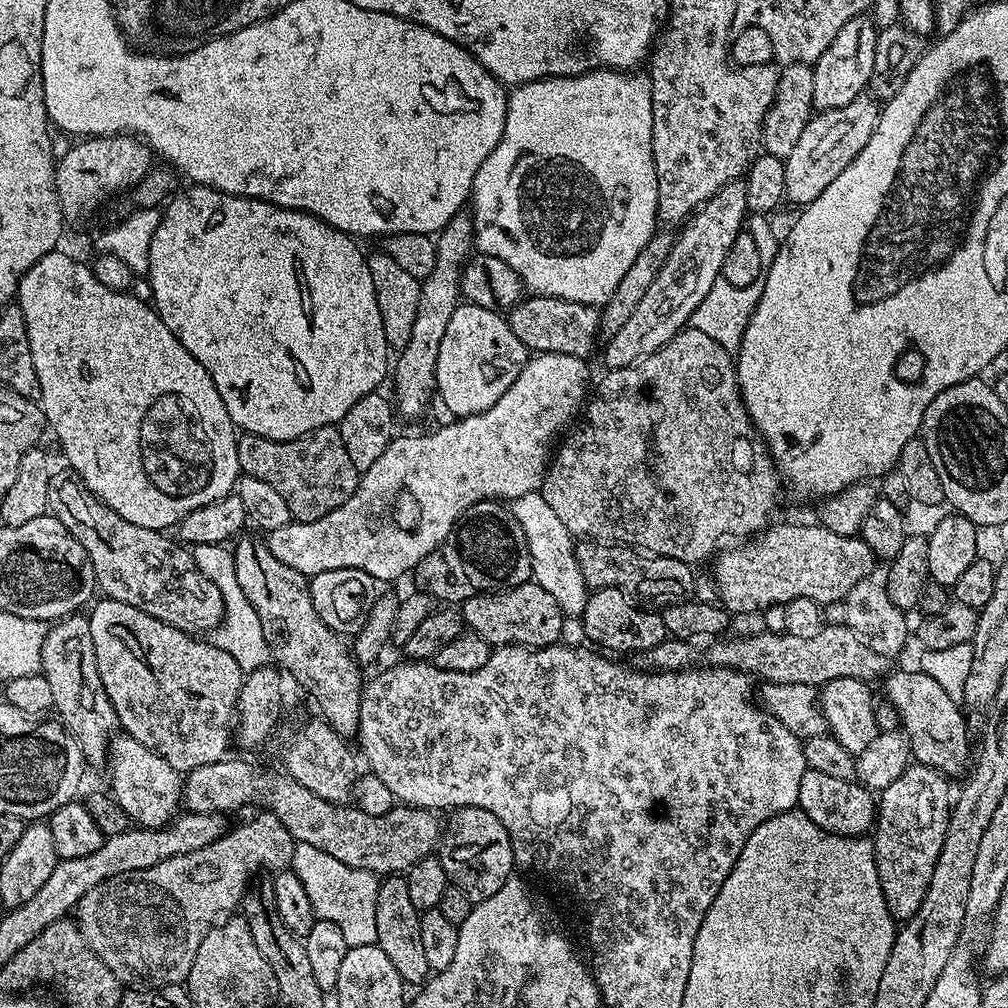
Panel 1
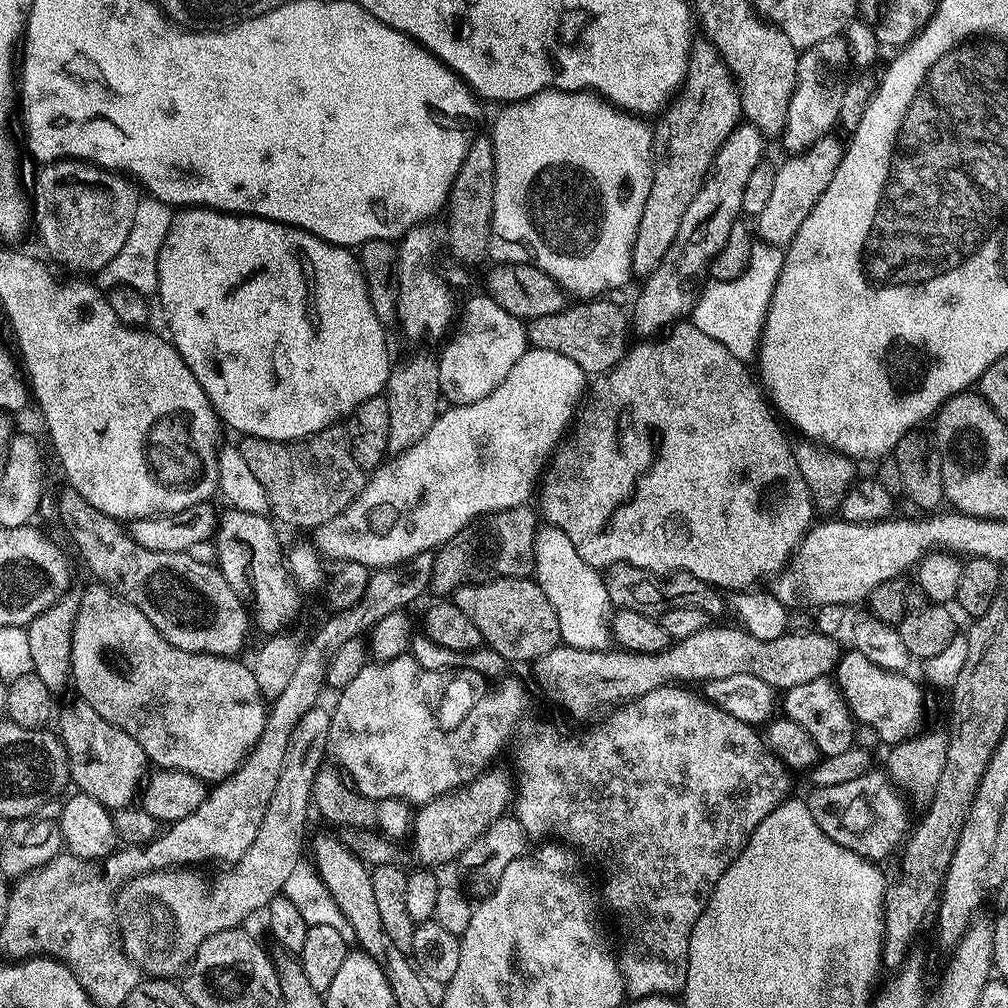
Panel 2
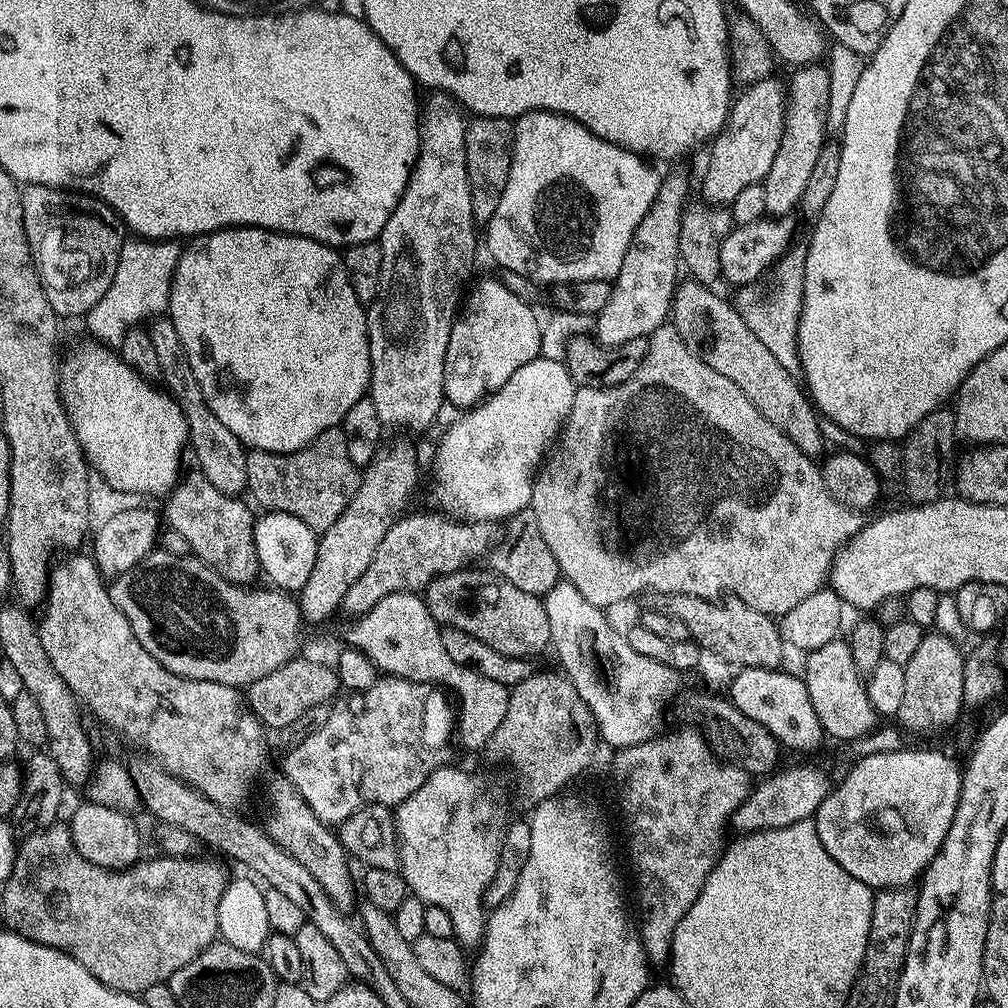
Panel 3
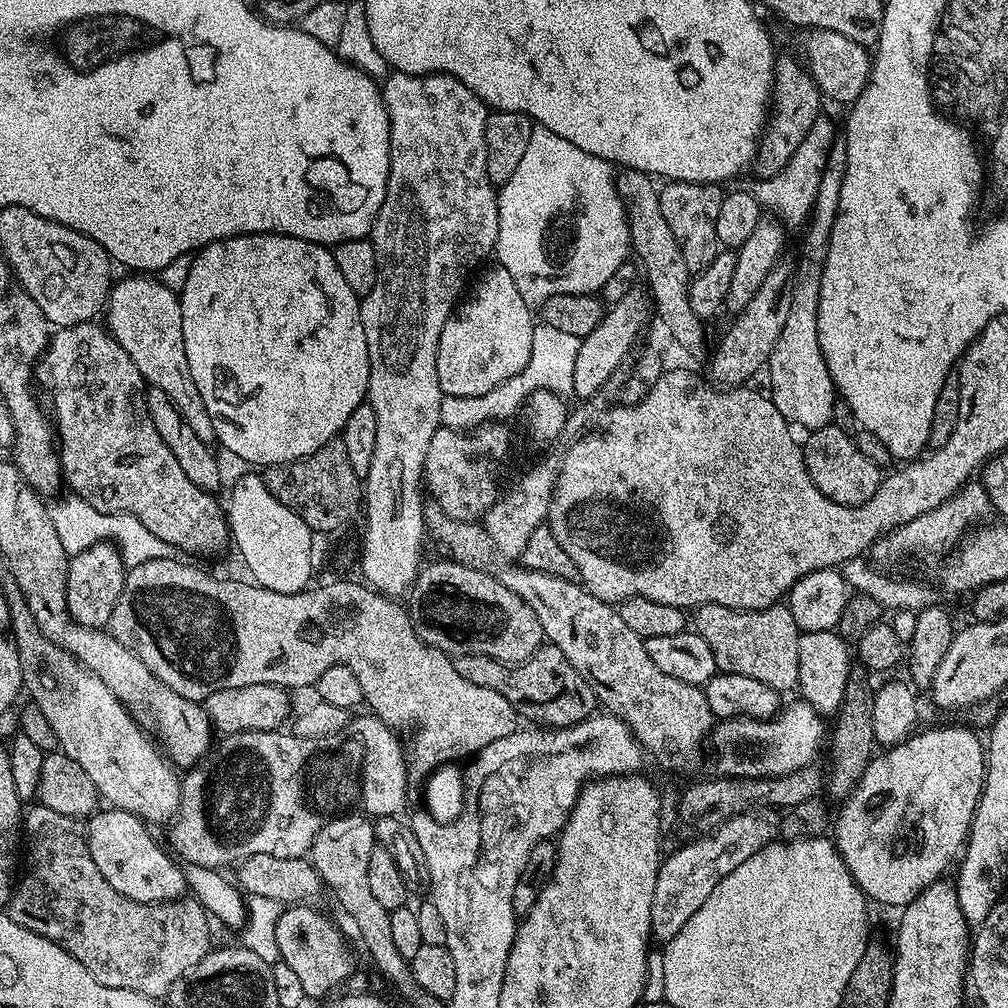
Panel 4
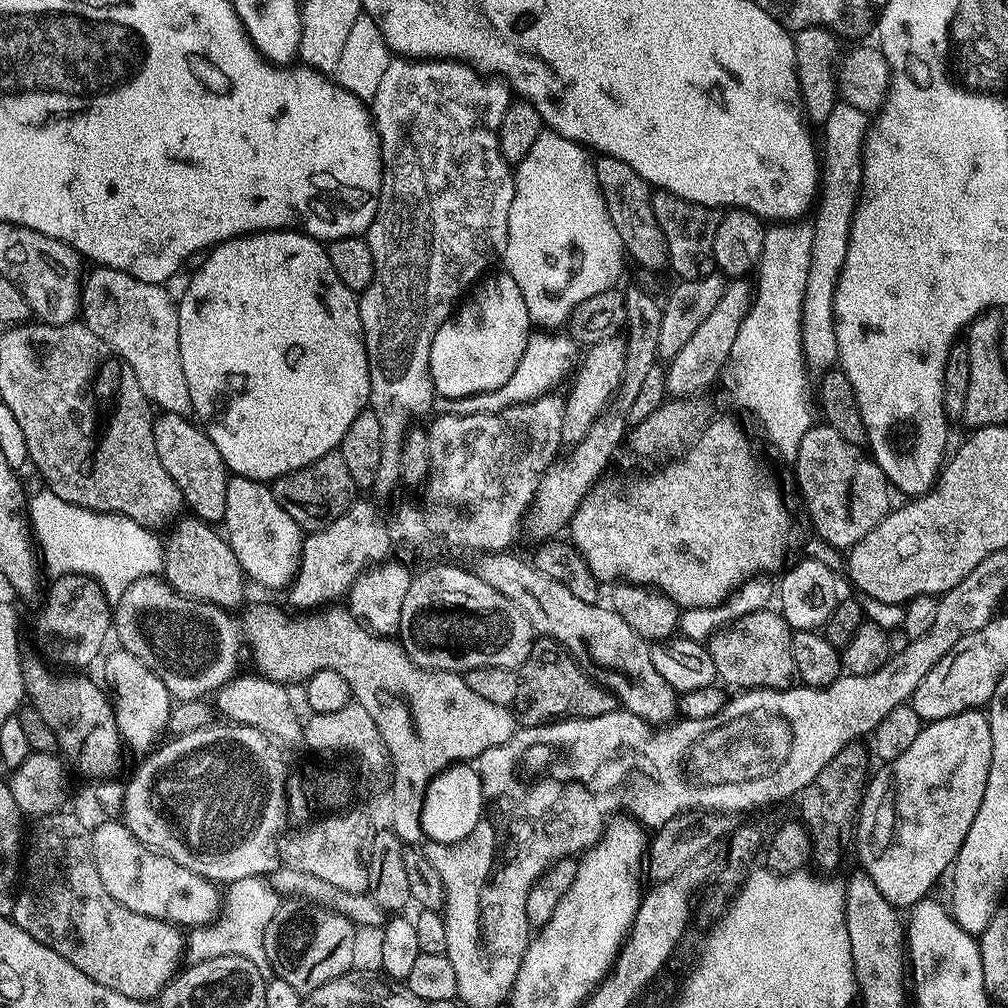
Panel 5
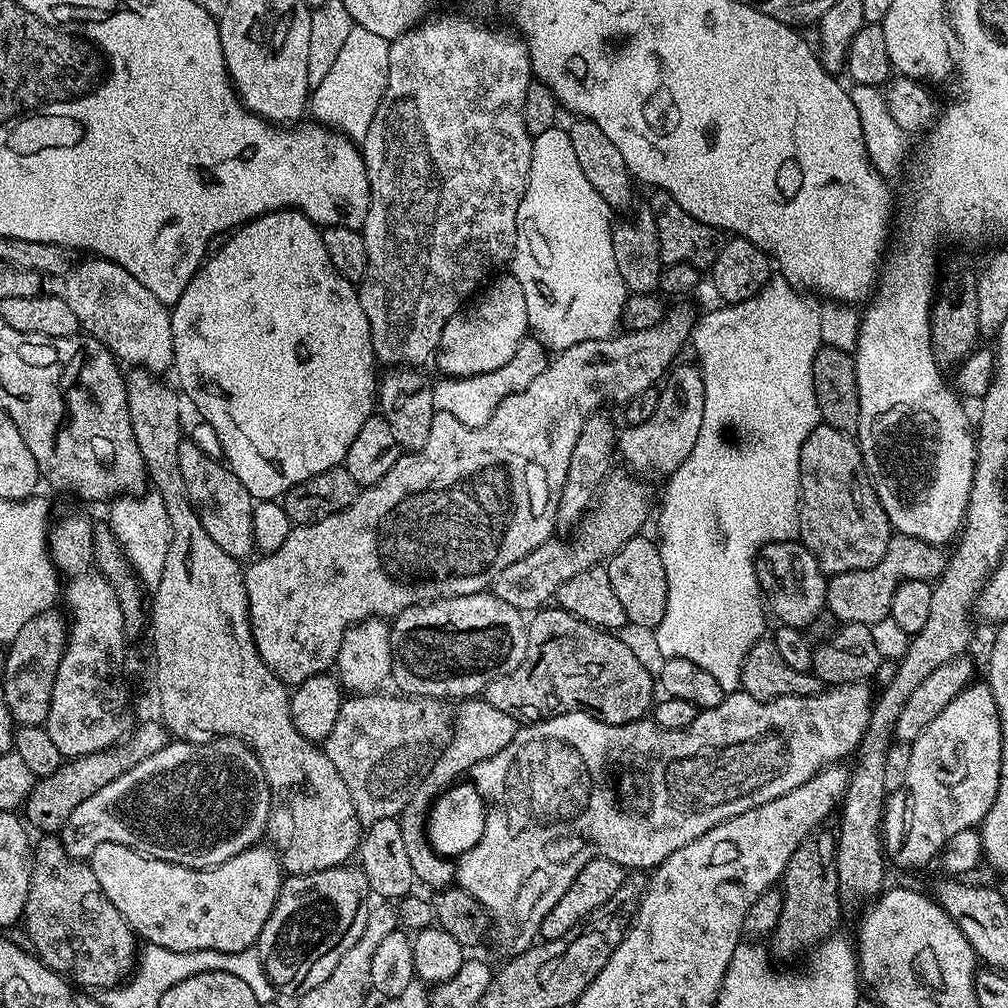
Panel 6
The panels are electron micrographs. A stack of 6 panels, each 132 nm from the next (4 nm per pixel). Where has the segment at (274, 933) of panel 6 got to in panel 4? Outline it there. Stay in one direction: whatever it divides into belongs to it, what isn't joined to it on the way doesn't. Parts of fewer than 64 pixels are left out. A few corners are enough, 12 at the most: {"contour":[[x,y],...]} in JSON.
{"contour":[[288,906],[277,922],[280,959],[305,997],[354,971],[352,952],[316,906]]}

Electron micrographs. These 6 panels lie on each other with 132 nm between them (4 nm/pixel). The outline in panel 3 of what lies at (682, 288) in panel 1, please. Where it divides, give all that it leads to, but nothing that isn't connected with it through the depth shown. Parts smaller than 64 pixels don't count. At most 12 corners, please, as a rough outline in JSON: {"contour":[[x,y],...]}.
{"contour":[[786,86],[743,89],[711,141],[702,194],[731,205],[784,137]]}

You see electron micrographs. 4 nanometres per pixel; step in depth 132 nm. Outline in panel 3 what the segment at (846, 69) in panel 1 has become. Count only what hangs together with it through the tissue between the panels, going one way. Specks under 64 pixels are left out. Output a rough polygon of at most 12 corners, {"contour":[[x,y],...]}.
{"contour":[[797,67],[766,213],[797,211],[826,139],[830,74]]}

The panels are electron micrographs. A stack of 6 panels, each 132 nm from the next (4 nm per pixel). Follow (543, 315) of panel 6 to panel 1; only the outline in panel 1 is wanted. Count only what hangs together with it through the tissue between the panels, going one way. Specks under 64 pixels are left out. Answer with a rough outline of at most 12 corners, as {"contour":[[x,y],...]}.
{"contour":[[652,81],[508,92],[472,235],[603,306],[658,230]]}

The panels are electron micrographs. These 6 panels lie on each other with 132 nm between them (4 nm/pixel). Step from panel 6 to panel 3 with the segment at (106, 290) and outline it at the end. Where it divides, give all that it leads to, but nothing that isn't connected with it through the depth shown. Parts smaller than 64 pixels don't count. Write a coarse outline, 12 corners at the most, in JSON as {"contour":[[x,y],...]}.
{"contour":[[171,319],[150,331],[195,467],[239,497],[248,452],[204,401]]}

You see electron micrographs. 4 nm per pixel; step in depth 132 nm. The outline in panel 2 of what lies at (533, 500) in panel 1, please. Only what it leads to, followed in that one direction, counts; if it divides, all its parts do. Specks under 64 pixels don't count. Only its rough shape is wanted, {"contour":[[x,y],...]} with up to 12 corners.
{"contour":[[562,530],[536,534],[536,585],[561,641],[602,651],[614,609],[601,569]]}

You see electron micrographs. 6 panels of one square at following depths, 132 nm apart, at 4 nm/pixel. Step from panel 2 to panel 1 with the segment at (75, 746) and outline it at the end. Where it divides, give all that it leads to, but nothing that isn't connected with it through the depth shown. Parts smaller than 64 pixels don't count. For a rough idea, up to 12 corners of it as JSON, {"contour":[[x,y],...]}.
{"contour":[[133,736],[108,746],[110,795],[129,821],[162,828],[182,776]]}

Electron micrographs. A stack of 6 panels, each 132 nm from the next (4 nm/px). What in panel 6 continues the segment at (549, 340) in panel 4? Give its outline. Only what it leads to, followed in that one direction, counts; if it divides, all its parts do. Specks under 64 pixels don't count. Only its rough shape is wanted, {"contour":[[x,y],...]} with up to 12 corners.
{"contour":[[525,336],[514,358],[477,376],[433,383],[437,412],[462,426],[490,422],[510,394],[526,390],[550,359]]}

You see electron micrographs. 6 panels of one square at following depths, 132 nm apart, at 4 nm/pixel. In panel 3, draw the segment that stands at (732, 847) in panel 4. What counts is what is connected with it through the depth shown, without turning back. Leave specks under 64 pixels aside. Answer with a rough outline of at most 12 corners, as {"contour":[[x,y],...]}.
{"contour":[[823,767],[763,777],[730,824],[747,834],[811,820],[830,791]]}

